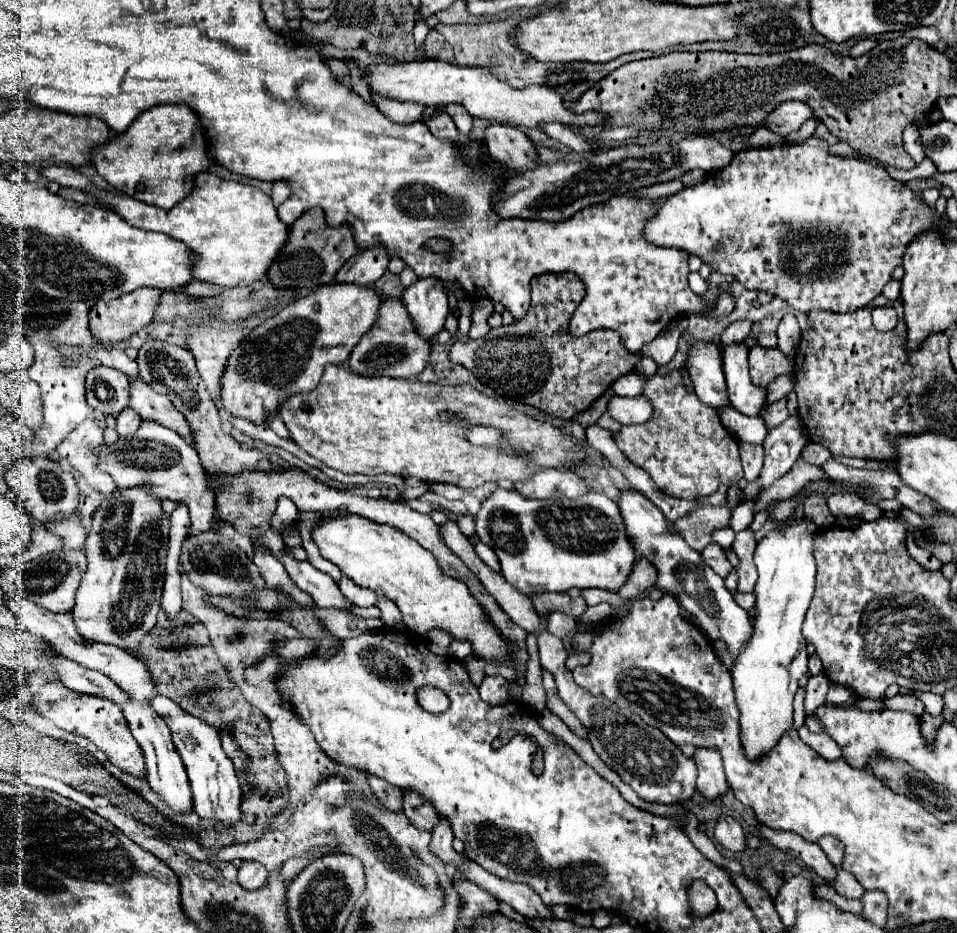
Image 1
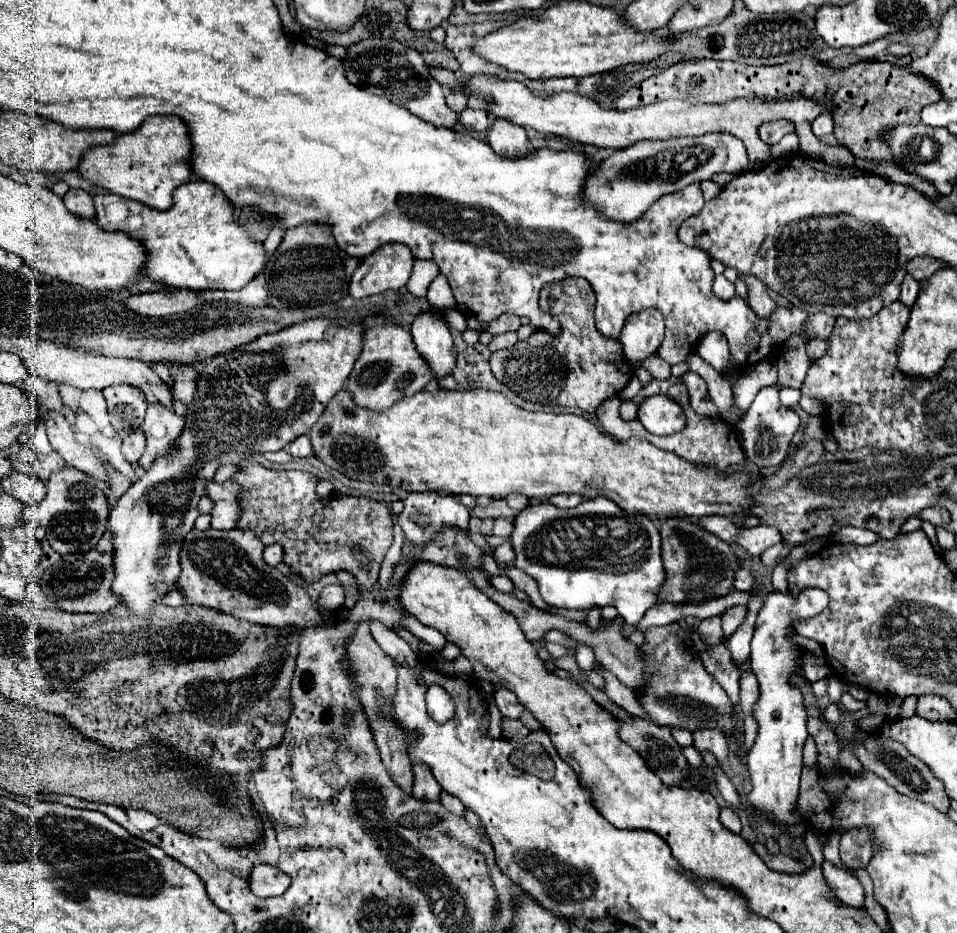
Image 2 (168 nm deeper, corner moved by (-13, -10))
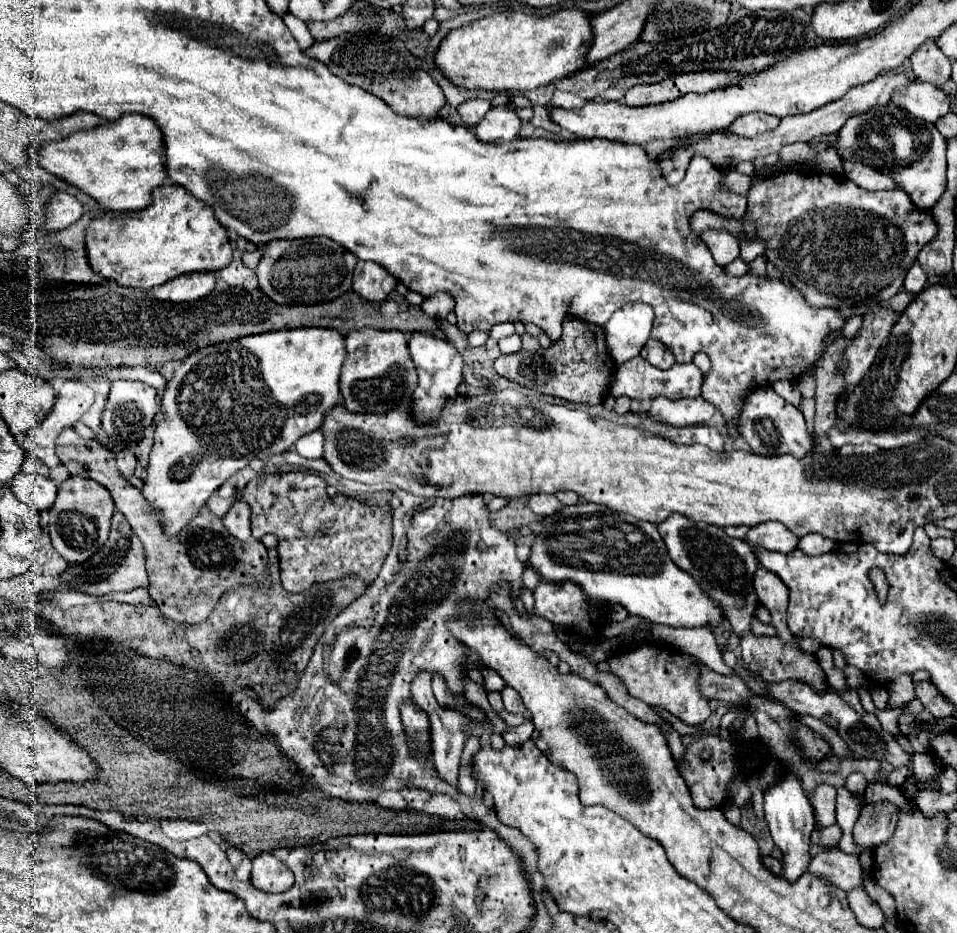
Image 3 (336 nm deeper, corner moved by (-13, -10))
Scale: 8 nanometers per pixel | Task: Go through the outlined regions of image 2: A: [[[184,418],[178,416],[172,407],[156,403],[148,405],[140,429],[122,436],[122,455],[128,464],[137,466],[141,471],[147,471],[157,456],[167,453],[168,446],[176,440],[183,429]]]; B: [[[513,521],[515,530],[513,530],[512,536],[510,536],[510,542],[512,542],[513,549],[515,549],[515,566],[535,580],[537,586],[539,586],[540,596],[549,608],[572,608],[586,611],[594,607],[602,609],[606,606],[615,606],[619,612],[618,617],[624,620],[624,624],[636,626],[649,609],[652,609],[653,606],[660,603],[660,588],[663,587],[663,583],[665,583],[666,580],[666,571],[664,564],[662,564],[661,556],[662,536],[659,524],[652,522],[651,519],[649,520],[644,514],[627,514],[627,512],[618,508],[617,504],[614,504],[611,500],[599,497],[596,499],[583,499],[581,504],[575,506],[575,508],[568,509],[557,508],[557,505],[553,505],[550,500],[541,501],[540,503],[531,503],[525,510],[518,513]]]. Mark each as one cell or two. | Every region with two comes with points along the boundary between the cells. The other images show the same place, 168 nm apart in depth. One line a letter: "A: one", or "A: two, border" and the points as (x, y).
A: two, border (140, 428), (144, 435), (145, 447), (137, 465)
B: one

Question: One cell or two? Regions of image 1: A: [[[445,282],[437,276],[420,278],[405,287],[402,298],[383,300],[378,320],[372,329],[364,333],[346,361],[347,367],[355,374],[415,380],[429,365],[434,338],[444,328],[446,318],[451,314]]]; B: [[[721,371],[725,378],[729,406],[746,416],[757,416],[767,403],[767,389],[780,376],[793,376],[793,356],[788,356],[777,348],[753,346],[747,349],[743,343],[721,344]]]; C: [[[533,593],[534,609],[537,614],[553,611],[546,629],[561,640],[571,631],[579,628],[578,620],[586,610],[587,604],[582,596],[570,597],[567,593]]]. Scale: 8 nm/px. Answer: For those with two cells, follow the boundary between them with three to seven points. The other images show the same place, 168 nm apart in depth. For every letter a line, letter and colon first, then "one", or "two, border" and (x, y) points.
A: two, border (401, 299), (415, 328), (431, 341)
B: two, border (749, 349), (747, 354), (748, 375), (757, 387), (765, 390)
C: two, border (553, 611), (558, 609), (577, 620)

